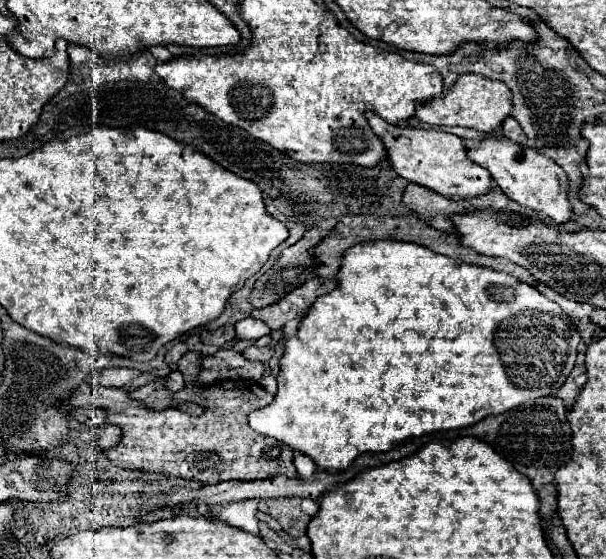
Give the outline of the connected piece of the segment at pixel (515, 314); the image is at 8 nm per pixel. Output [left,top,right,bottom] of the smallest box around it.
[248,240,580,472]

